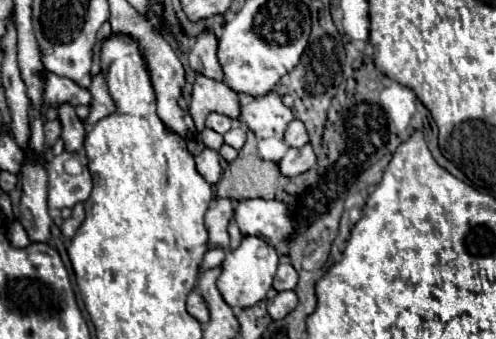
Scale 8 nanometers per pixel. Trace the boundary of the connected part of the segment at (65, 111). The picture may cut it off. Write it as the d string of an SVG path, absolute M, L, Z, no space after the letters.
M61 103L61 105L57 105L57 113L59 113L59 121L63 125L61 139L65 143L65 149L77 153L85 141L85 127L83 127L81 119L77 117L75 107L71 103Z

